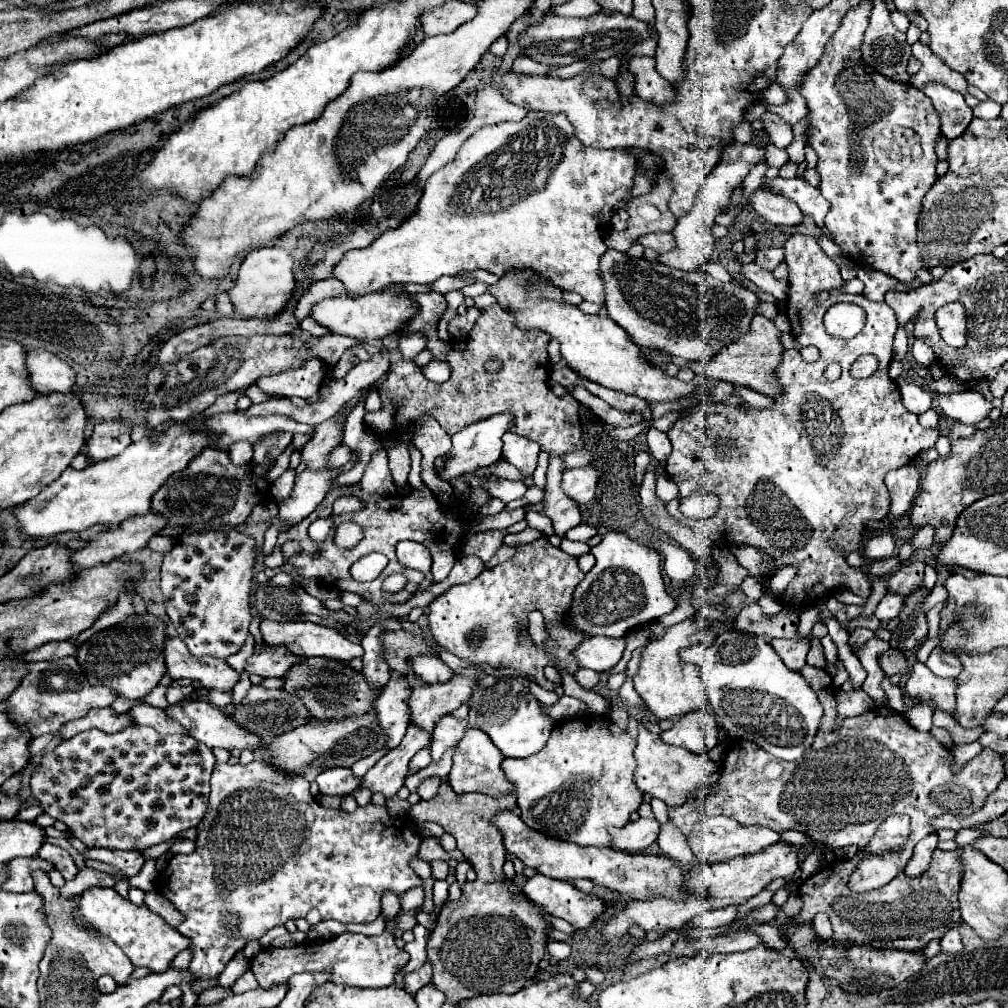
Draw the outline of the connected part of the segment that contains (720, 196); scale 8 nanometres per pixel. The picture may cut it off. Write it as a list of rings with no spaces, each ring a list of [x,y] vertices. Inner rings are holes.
[[[756,131],[754,135],[756,135],[756,137],[754,137],[752,145],[740,145],[740,143],[732,141],[730,145],[724,147],[722,157],[720,157],[718,165],[716,165],[716,169],[710,173],[708,181],[704,183],[704,187],[702,187],[702,191],[700,191],[700,195],[698,195],[696,209],[692,209],[692,211],[686,213],[682,219],[678,219],[678,225],[676,225],[676,229],[672,231],[672,233],[674,233],[674,239],[676,239],[674,249],[668,251],[668,253],[664,253],[664,255],[660,255],[660,257],[658,257],[658,263],[668,265],[668,267],[674,267],[674,269],[680,269],[680,271],[684,271],[684,273],[692,273],[692,271],[700,271],[702,265],[710,259],[712,249],[714,249],[714,237],[710,235],[710,227],[714,225],[716,215],[720,215],[720,207],[730,201],[732,189],[738,187],[738,185],[744,181],[744,177],[748,175],[748,171],[750,171],[756,163],[760,163],[760,161],[766,159],[764,149],[758,149],[758,147],[756,147],[756,141],[758,141],[760,133]]]

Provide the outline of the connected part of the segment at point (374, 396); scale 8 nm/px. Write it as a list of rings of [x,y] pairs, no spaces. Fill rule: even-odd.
[[[378,380],[376,387],[370,391],[366,399],[365,410],[366,412],[375,412],[381,409],[382,403],[379,396],[378,389],[384,380]]]

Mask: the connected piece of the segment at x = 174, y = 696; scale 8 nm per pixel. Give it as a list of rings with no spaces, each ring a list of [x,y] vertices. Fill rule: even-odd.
[[[172,685],[172,687],[168,689],[168,693],[166,693],[166,699],[168,699],[168,703],[178,703],[178,701],[184,699],[186,695],[190,695],[192,691],[194,691],[192,685],[186,685],[186,687],[182,687],[182,685]]]

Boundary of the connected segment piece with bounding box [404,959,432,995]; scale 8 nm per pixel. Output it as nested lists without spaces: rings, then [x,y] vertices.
[[[426,959],[426,963],[424,963],[420,969],[404,975],[406,991],[412,993],[412,995],[414,995],[418,989],[422,989],[426,983],[430,983],[430,981],[432,981],[432,963],[430,963],[428,959]]]

